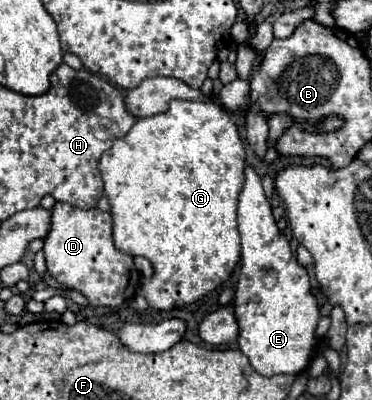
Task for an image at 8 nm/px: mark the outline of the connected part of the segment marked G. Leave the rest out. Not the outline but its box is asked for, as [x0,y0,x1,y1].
[99,101,245,311]

